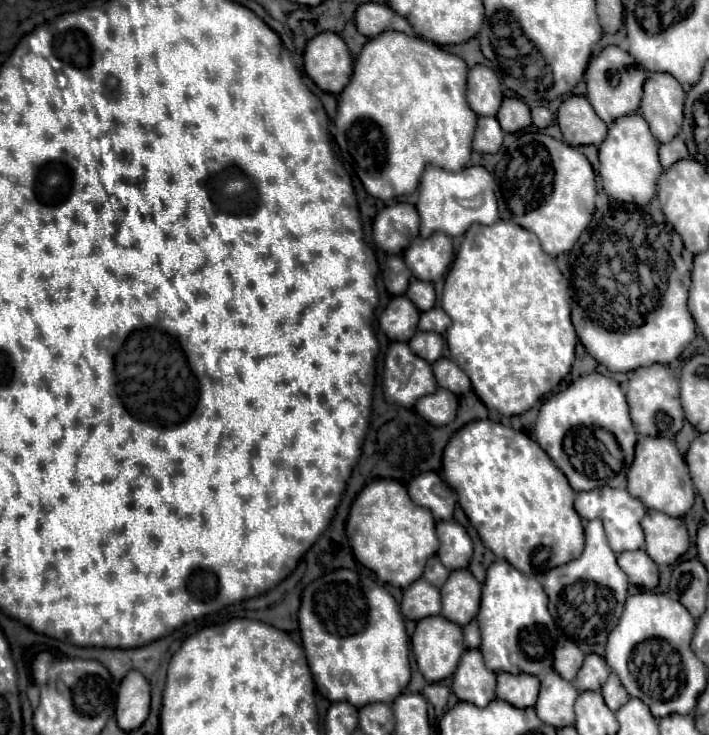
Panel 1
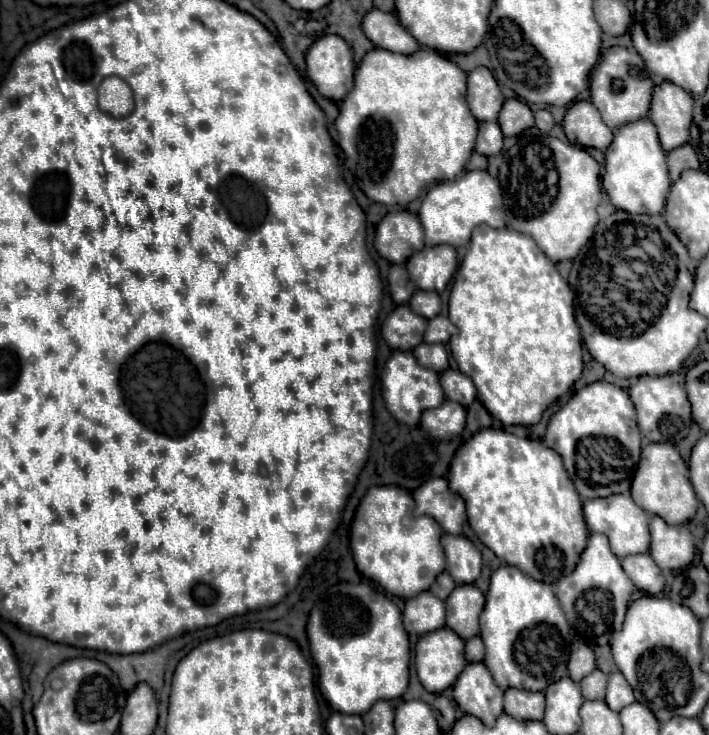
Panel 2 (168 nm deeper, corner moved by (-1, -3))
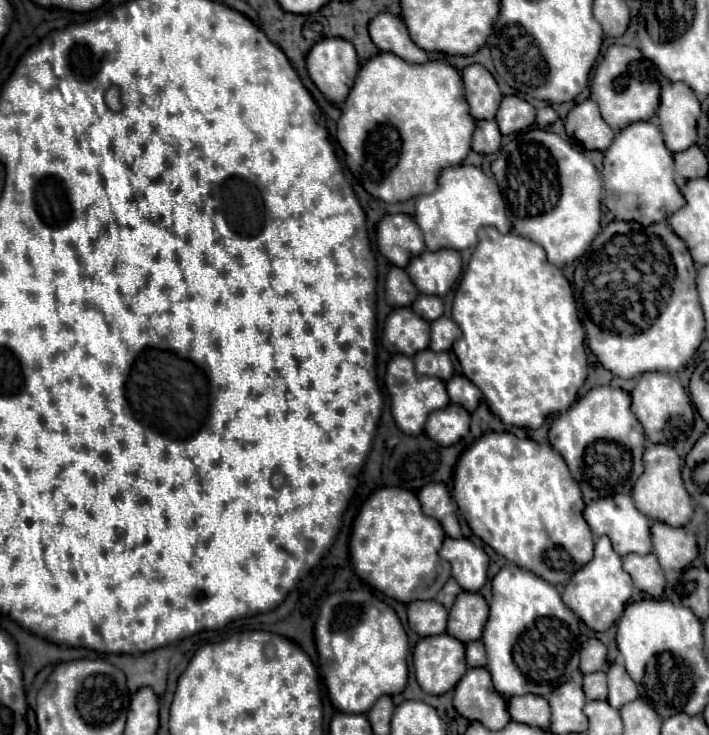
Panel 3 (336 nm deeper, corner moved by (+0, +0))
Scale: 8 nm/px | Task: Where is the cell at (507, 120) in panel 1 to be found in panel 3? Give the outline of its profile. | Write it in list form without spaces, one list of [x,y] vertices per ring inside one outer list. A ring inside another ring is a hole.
[[[517,95],[503,97],[497,113],[497,123],[503,135],[523,131],[535,123],[535,109]]]

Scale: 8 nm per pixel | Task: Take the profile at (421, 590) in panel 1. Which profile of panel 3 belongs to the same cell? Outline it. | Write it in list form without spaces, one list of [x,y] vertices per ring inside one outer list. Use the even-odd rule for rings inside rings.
[[[411,601],[407,603],[409,629],[421,637],[445,633],[447,609],[437,601]]]

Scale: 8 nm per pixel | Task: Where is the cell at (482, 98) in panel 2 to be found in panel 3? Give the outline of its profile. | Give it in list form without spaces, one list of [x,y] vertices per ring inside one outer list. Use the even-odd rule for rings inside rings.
[[[479,63],[461,71],[465,83],[465,97],[475,119],[493,119],[503,99],[495,77]]]

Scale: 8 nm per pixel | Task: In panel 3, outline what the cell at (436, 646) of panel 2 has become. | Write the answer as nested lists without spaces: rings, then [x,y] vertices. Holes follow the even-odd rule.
[[[449,633],[439,637],[423,637],[413,651],[413,667],[417,683],[425,693],[441,695],[453,689],[467,671],[465,645]]]

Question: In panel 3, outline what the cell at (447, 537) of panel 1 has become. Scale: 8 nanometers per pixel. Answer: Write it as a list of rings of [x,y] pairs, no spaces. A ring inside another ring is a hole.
[[[447,537],[439,555],[451,563],[451,575],[463,591],[479,591],[485,585],[489,557],[483,547],[477,547],[465,537]]]

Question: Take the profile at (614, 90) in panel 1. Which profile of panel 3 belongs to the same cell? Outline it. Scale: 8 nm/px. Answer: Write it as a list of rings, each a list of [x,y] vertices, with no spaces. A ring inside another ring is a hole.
[[[611,45],[595,67],[591,81],[591,99],[599,105],[601,117],[615,129],[621,129],[635,121],[647,121],[653,117],[659,105],[659,81],[657,69],[647,61],[637,47]]]

